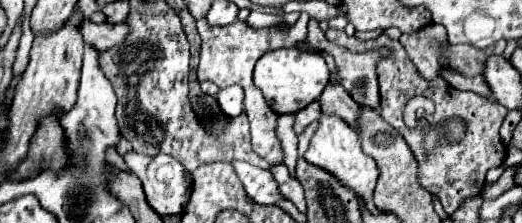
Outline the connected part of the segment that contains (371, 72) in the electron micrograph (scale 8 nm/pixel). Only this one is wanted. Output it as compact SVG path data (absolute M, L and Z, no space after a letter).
M315 19L309 21L307 41L313 49L325 51L333 55L337 63L337 81L351 93L351 97L359 105L367 105L377 109L379 105L379 87L375 63L387 55L387 51L371 51L371 53L349 53L345 47L331 43L325 33L319 29Z

